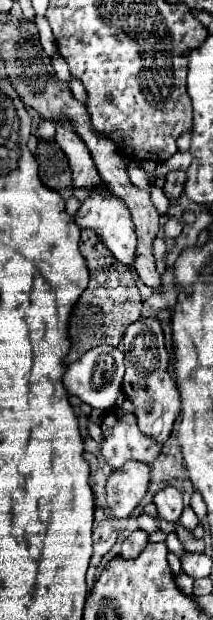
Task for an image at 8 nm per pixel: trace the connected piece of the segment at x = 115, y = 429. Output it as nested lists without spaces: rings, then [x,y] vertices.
[[[118,407],[104,419],[102,431],[104,443],[100,445],[100,449],[106,463],[114,469],[122,467],[122,463],[126,461],[152,463],[162,449],[160,443],[142,435],[134,413],[126,413]]]

